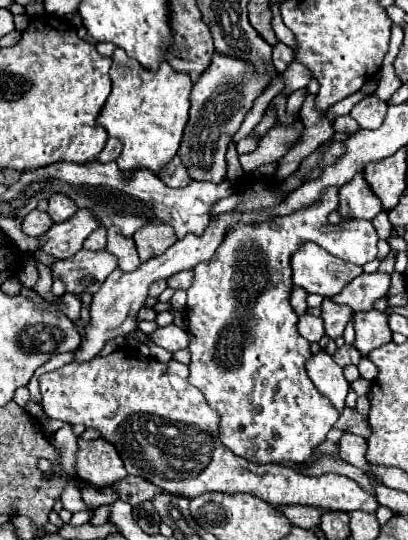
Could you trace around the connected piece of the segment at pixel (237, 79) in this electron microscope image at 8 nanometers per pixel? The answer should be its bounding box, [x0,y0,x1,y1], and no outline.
[177,54,267,180]

